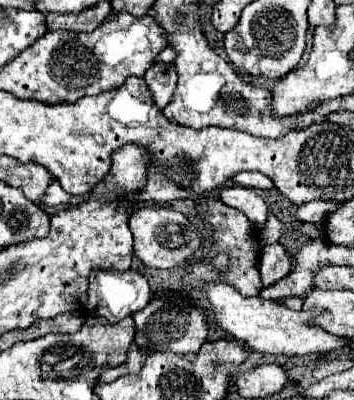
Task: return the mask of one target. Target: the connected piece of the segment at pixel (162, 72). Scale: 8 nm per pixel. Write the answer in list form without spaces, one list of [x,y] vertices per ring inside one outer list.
[[[155,63],[145,73],[145,83],[151,89],[155,105],[163,111],[173,97],[175,85],[177,85],[177,69],[173,63]]]

